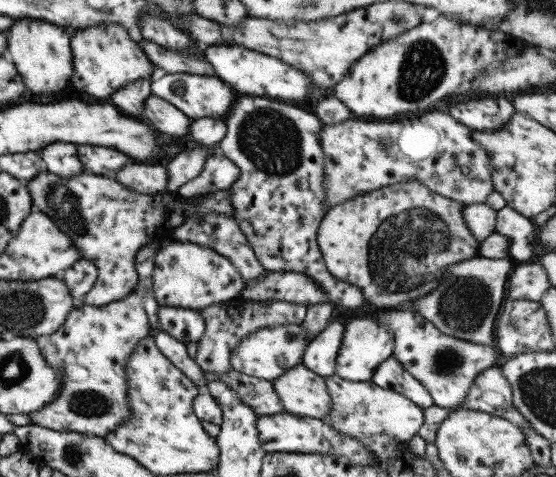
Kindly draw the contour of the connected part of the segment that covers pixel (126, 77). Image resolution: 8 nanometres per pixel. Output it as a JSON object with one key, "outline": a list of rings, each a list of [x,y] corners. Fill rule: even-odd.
{"outline":[[[119,24],[107,26],[93,26],[75,30],[70,39],[73,55],[73,76],[71,84],[74,89],[83,90],[95,98],[109,100],[113,92],[121,90],[123,86],[137,82],[139,78],[150,78],[154,71],[153,64],[140,49],[139,44],[132,40],[127,30]]]}

